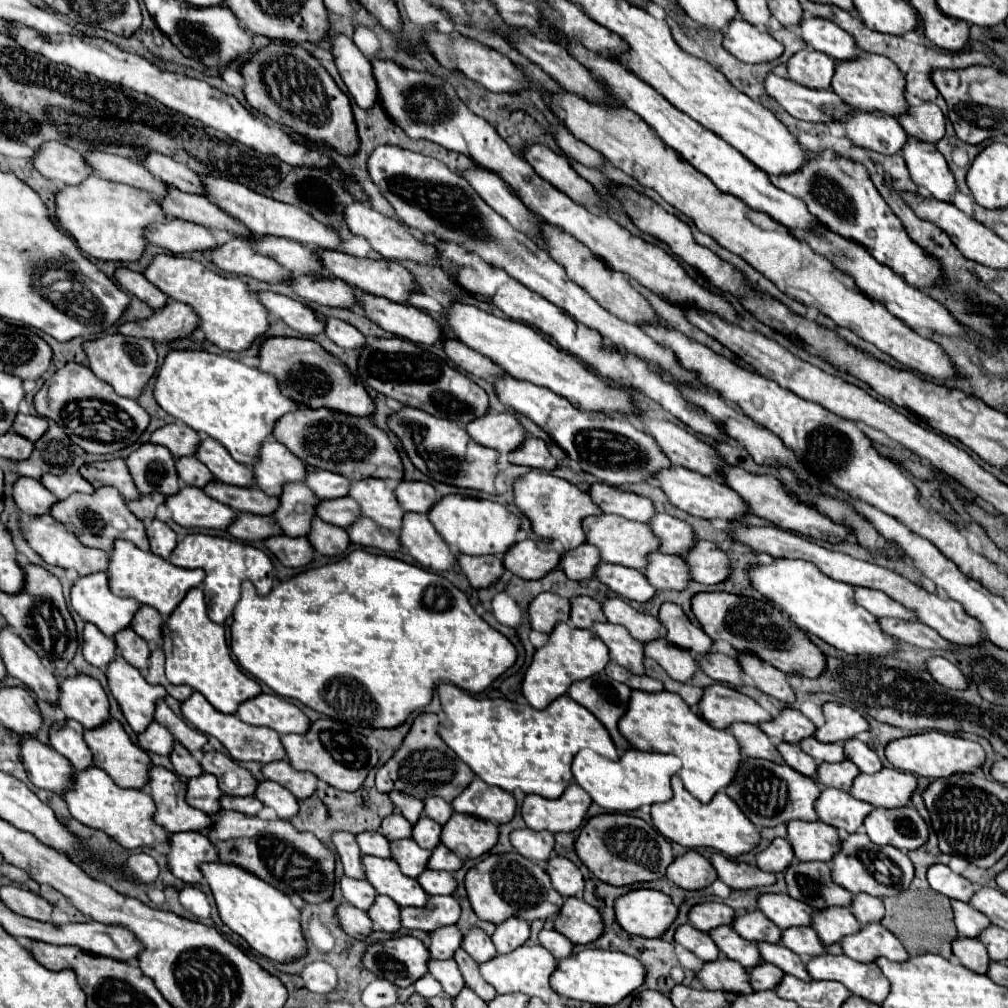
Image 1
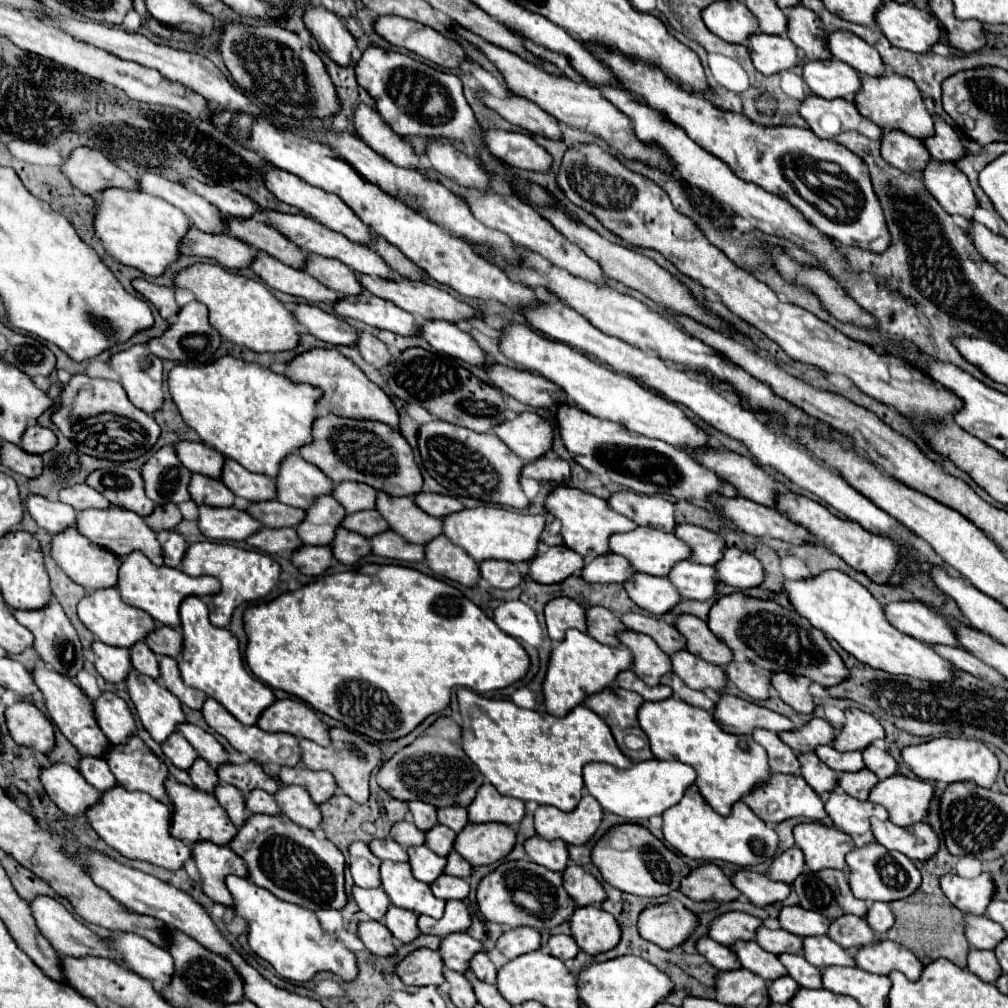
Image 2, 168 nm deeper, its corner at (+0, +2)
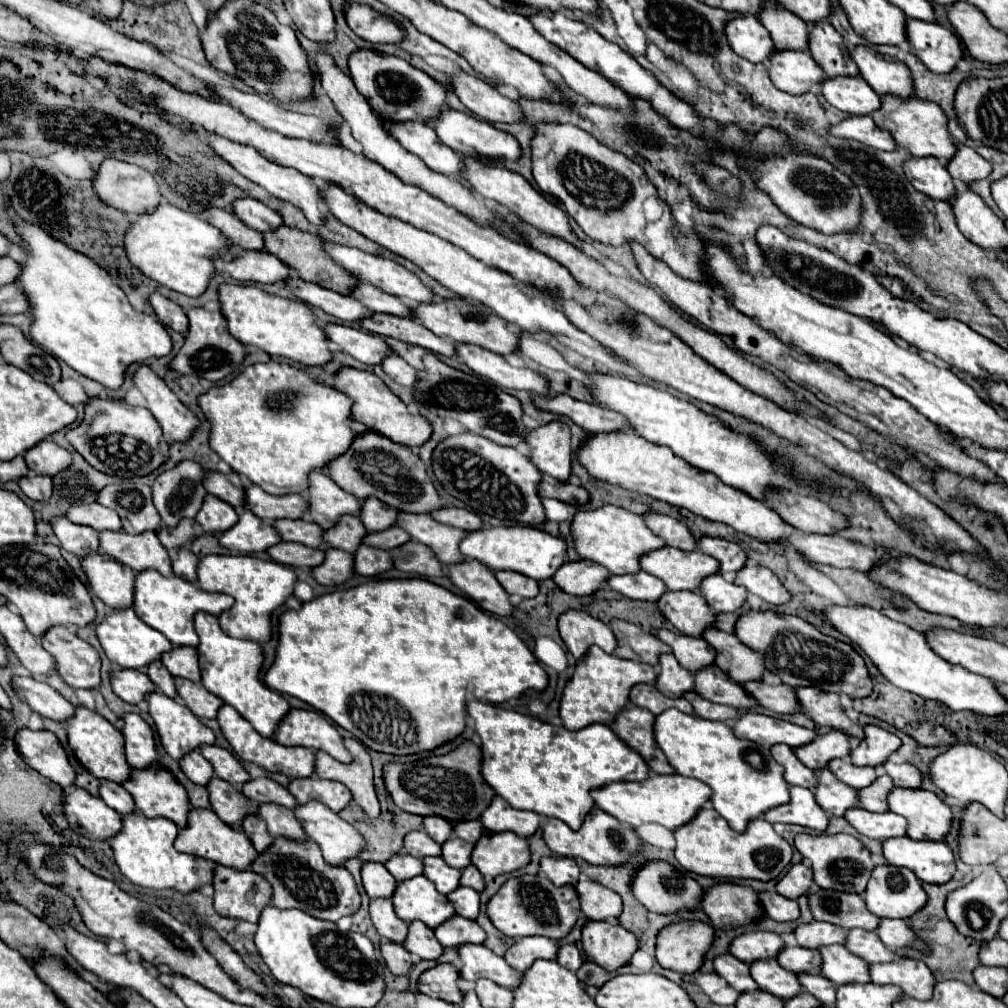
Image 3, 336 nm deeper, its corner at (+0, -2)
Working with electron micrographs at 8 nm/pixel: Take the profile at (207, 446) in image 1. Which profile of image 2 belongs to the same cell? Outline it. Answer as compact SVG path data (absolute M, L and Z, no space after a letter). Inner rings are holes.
M225 457L221 481L237 495L247 501L265 501L265 499L275 499L275 483L273 479L261 475L261 473L251 473L245 467L241 467L235 459Z

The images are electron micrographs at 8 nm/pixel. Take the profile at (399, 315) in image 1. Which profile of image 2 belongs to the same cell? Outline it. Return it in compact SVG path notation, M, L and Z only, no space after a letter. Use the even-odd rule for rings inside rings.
M425 319L419 325L419 337L431 343L433 351L451 355L455 359L463 359L471 365L481 365L481 361L491 361L485 353L481 353L475 339L461 331L455 323L441 321L441 319Z

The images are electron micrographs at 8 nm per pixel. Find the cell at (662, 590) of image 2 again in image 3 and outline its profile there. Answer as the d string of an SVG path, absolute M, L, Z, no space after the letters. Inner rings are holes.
M665 593L657 603L665 617L685 635L703 637L705 629L713 627L717 613L709 607L701 593Z

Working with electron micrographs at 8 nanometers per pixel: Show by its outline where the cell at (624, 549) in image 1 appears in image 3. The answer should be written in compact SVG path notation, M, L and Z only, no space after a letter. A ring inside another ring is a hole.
M675 547L659 549L641 559L643 571L665 581L669 591L697 591L701 581L719 573L719 561L701 551L681 551Z

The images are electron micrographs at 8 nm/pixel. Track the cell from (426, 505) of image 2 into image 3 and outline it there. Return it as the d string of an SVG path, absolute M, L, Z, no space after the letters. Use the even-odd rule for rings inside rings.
M445 507L441 511L433 511L431 517L443 525L459 527L465 531L479 531L483 527L483 521L479 515L475 515L467 509L457 509L457 507Z

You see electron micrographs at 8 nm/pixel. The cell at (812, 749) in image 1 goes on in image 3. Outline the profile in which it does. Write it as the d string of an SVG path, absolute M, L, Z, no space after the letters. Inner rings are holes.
M849 759L831 761L829 769L837 775L837 779L841 779L845 785L849 785L853 789L865 789L877 779L875 769L861 769L857 765L853 765Z

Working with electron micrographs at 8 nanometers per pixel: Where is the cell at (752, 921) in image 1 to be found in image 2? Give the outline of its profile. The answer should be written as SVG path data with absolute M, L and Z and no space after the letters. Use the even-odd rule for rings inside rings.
M761 925L755 931L755 941L769 953L801 953L801 937L785 929L769 929Z

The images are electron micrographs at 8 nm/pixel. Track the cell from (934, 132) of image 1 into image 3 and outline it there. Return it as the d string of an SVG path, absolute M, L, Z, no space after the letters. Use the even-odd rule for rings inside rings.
M957 145L957 157L947 163L951 177L963 181L967 185L985 179L991 173L991 163L985 161L979 153L975 153L967 145Z

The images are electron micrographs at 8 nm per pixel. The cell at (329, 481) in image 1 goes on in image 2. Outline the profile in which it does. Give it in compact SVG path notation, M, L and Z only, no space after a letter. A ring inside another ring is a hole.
M341 481L333 487L331 495L343 505L347 513L375 507L375 489L357 481Z

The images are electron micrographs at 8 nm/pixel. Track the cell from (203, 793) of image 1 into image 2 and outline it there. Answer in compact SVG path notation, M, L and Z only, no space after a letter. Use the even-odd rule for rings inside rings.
M217 785L213 795L217 797L219 805L225 809L225 813L229 815L231 823L235 827L241 827L241 821L245 817L249 817L249 811L245 809L245 803L243 803L243 793L239 789L235 789L233 785Z

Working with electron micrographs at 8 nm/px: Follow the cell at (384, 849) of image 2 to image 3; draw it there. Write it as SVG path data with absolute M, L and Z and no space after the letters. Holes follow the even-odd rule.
M399 853L397 857L391 857L385 867L397 881L407 881L417 875L423 875L423 861L405 853Z

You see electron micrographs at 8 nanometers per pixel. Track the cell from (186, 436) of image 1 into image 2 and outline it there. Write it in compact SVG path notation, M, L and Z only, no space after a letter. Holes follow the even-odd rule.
M177 441L173 447L179 461L191 473L201 473L219 479L225 457L217 449L211 449L205 443L195 443L195 441Z

